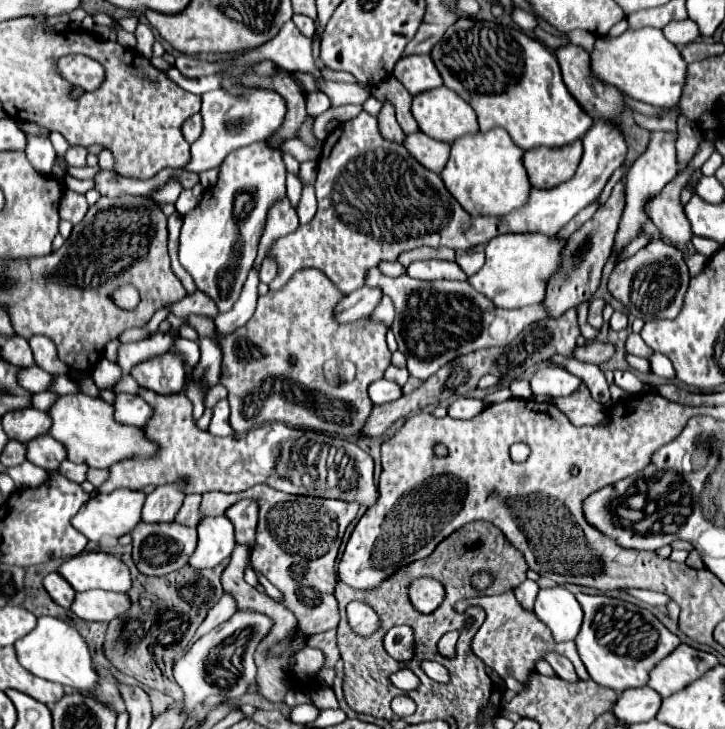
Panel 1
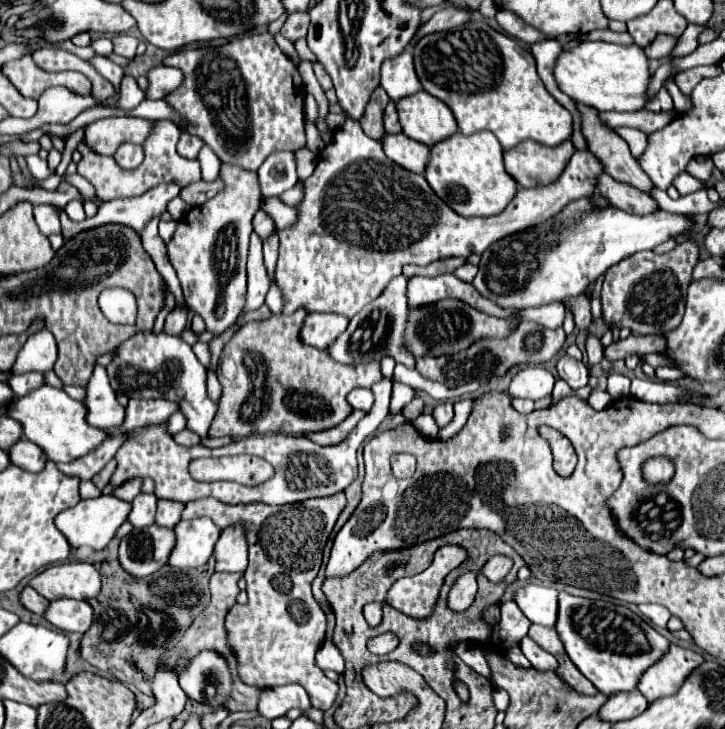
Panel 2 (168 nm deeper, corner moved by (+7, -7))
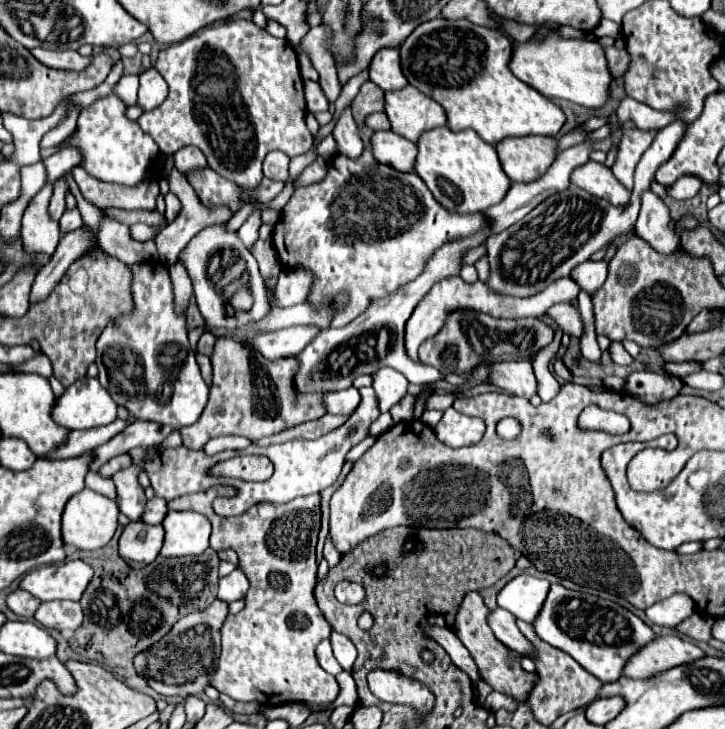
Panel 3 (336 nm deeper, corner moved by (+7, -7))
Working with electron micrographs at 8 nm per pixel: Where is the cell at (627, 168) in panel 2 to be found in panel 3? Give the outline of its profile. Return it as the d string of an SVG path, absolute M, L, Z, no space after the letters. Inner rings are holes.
M650 188L644 190L640 216L636 222L636 234L644 238L654 250L670 254L680 246L680 240L674 234L674 230L668 228L668 222L670 222L670 210L662 202L662 198L654 194Z

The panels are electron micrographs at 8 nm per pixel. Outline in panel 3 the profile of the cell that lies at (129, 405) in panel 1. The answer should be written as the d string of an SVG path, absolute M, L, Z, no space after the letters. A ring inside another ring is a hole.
M84 376L56 400L52 418L68 430L106 426L116 420L116 402L98 378Z

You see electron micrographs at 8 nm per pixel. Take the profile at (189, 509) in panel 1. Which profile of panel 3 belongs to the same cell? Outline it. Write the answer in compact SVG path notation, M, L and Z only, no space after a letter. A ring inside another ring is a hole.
M156 496L156 498L148 500L142 522L146 522L146 524L162 524L166 514L168 514L168 502L164 498Z

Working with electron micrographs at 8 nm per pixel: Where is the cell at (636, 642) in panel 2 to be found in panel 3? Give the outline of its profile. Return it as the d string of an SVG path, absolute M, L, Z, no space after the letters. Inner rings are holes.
M560 584L550 586L542 612L534 620L534 628L542 640L568 652L584 670L602 682L616 682L632 654L656 640L652 628L620 604L592 594L574 592Z

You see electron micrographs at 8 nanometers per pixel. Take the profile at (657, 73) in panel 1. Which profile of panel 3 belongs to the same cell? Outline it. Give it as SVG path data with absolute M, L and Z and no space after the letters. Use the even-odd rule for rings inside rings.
M550 32L546 40L514 44L512 72L522 82L528 82L546 98L562 98L580 104L590 110L602 108L610 98L612 72L604 56L604 48L594 40L562 40L556 32Z

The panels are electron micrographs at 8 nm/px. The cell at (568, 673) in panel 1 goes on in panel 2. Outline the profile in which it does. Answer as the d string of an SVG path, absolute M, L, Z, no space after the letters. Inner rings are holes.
M524 636L520 640L520 648L522 648L524 656L530 660L530 664L534 668L538 668L538 670L554 670L554 668L558 668L558 660L550 652L546 652L544 648L540 648L530 636Z

